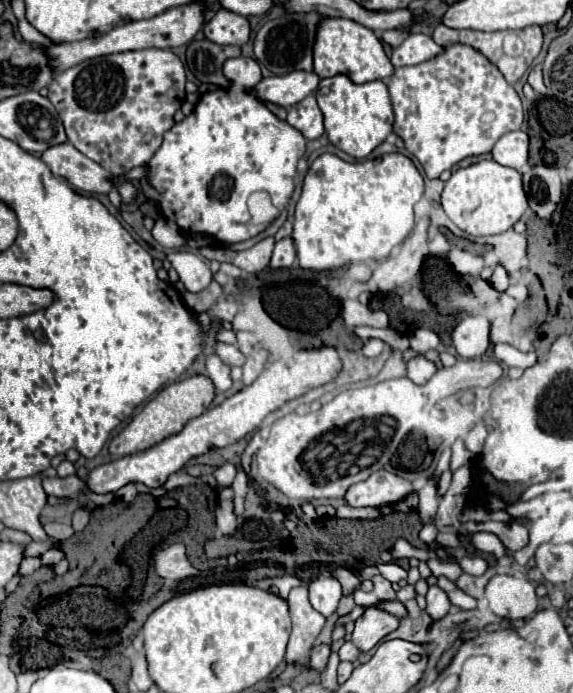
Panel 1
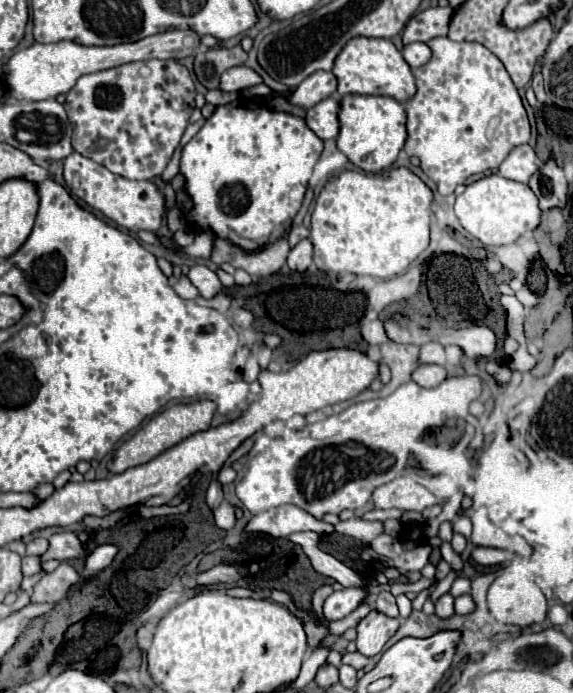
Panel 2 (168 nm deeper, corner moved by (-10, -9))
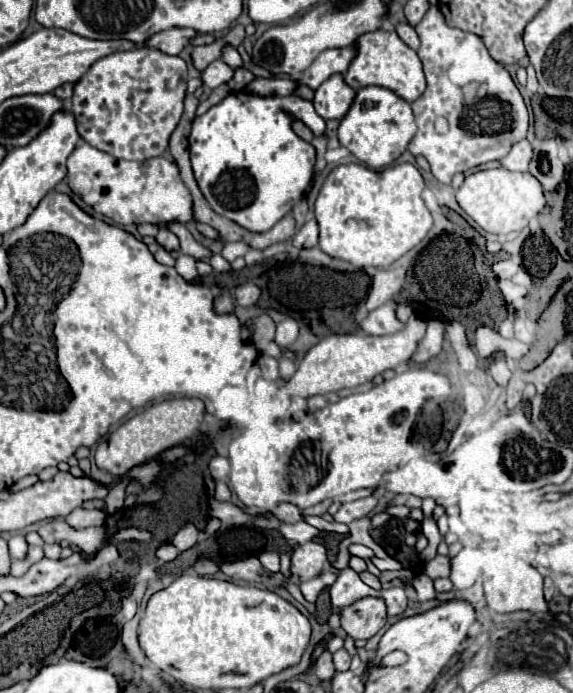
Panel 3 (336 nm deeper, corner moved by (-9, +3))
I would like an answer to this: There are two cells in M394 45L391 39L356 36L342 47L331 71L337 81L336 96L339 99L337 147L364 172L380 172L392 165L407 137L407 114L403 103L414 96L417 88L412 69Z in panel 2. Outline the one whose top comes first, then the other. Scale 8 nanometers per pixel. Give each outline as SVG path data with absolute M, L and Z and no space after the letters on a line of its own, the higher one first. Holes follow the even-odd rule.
M356 36L348 41L334 59L332 73L337 81L336 96L345 94L391 96L405 103L416 92L413 71L404 61L401 50L391 39Z
M345 94L339 99L337 147L364 172L380 172L392 165L407 137L407 114L403 103L391 96Z

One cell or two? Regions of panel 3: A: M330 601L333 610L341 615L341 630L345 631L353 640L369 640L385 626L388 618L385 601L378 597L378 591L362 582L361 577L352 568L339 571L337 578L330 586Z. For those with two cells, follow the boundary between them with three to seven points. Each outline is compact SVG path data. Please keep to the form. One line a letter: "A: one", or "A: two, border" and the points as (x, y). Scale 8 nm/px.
A: two, border (377, 597), (367, 595), (336, 609)

